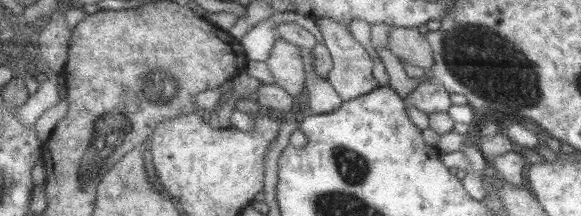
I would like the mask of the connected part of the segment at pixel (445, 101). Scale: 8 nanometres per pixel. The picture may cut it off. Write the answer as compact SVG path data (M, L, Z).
M426 81L426 83L418 83L410 91L410 95L404 96L403 104L406 109L416 107L416 109L429 114L436 111L444 112L450 107L451 101L442 85L435 81Z

